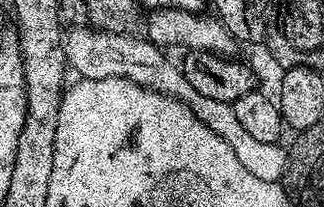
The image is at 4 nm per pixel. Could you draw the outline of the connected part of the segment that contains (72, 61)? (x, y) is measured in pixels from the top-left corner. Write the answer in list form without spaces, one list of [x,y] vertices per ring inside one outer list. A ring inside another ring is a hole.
[[[89,24],[70,27],[65,30],[62,38],[62,49],[66,53],[66,63],[71,70],[78,72],[77,76],[82,79],[112,79],[113,77],[123,77],[137,85],[143,85],[153,93],[164,93],[175,101],[181,101],[187,105],[232,151],[236,154],[236,159],[240,159],[244,169],[256,175],[256,179],[265,181],[281,182],[286,175],[287,150],[279,143],[260,143],[260,139],[248,135],[244,131],[244,126],[240,124],[240,119],[236,119],[236,111],[229,101],[217,101],[208,99],[208,95],[200,95],[192,91],[192,83],[184,79],[181,68],[174,65],[165,57],[163,50],[159,46],[153,45],[142,35],[131,35],[130,33],[109,33],[103,29],[96,29]]]

